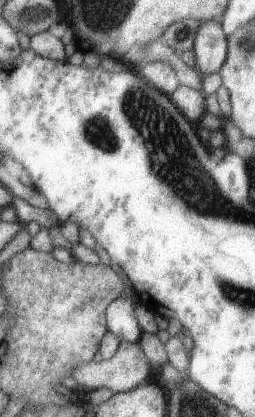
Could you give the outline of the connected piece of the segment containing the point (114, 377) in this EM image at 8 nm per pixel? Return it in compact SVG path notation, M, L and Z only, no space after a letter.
M122 340L110 360L82 362L72 370L70 376L86 394L99 388L108 388L116 394L134 390L140 386L140 382L146 382L152 371L153 367L140 342L130 344Z

